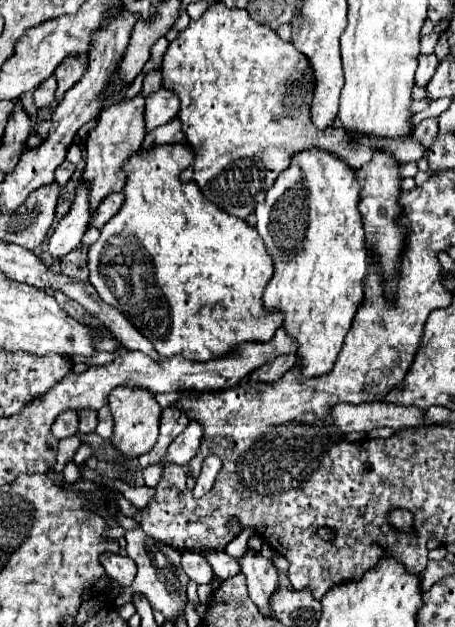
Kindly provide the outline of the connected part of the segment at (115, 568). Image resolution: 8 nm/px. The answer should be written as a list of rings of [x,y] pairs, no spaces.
[[[104,552],[100,556],[100,564],[104,566],[106,576],[110,576],[112,580],[116,580],[120,586],[130,586],[132,584],[134,571],[137,571],[137,568],[134,560],[130,560],[128,556]]]

